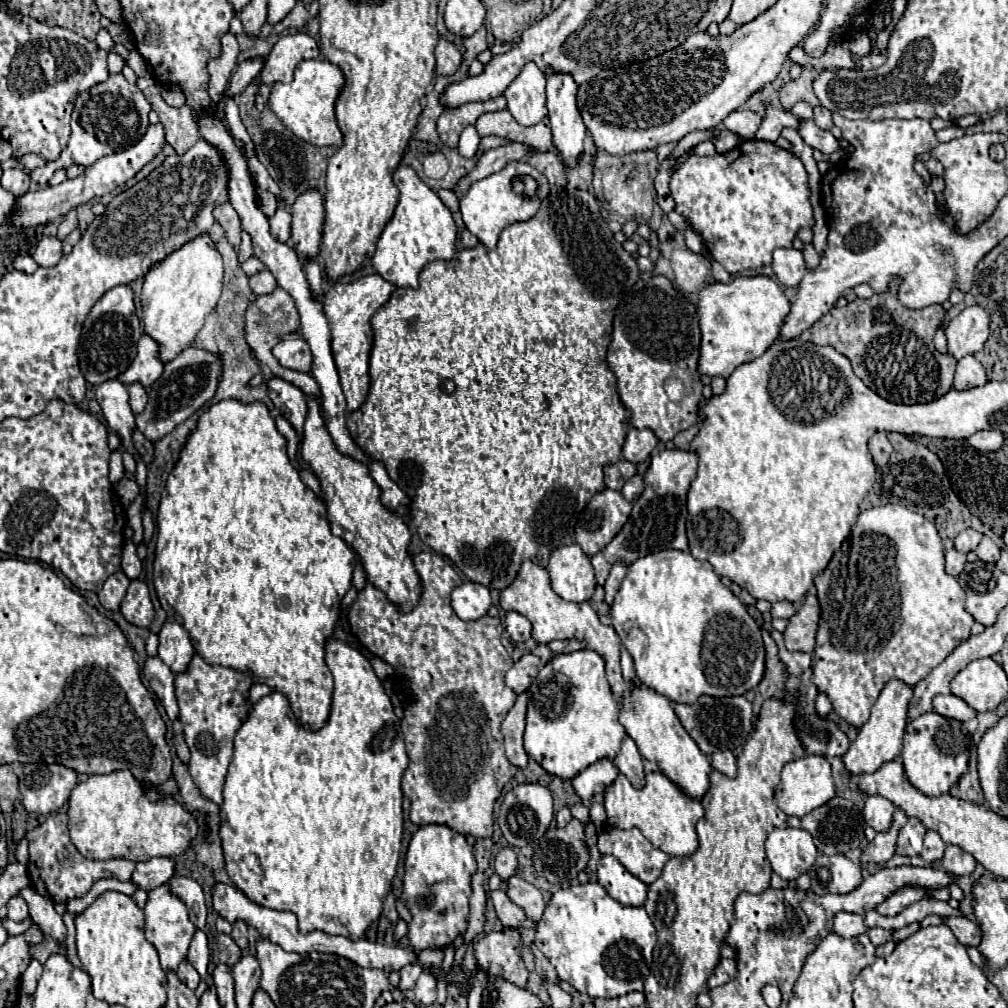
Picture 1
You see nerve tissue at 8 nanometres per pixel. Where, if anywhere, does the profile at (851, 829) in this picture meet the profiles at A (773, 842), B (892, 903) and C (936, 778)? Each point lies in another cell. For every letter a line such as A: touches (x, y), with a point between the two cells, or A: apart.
A: touches (812, 838)
B: apart
C: apart

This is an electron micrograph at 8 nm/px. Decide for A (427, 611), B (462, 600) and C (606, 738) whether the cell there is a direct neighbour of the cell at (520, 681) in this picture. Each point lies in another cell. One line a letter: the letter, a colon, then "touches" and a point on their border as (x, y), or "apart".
A: touches (504, 680)
B: apart
C: touches (534, 678)

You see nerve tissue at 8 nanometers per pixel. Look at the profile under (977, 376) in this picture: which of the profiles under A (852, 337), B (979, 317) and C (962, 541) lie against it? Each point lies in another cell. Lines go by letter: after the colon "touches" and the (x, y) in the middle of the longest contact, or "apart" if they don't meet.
A: touches (953, 374)
B: touches (965, 356)
C: apart

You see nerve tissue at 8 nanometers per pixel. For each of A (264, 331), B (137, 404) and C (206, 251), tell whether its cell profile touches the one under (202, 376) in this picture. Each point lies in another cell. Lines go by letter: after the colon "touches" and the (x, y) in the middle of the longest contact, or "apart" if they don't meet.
A: apart
B: touches (146, 402)
C: touches (179, 353)

